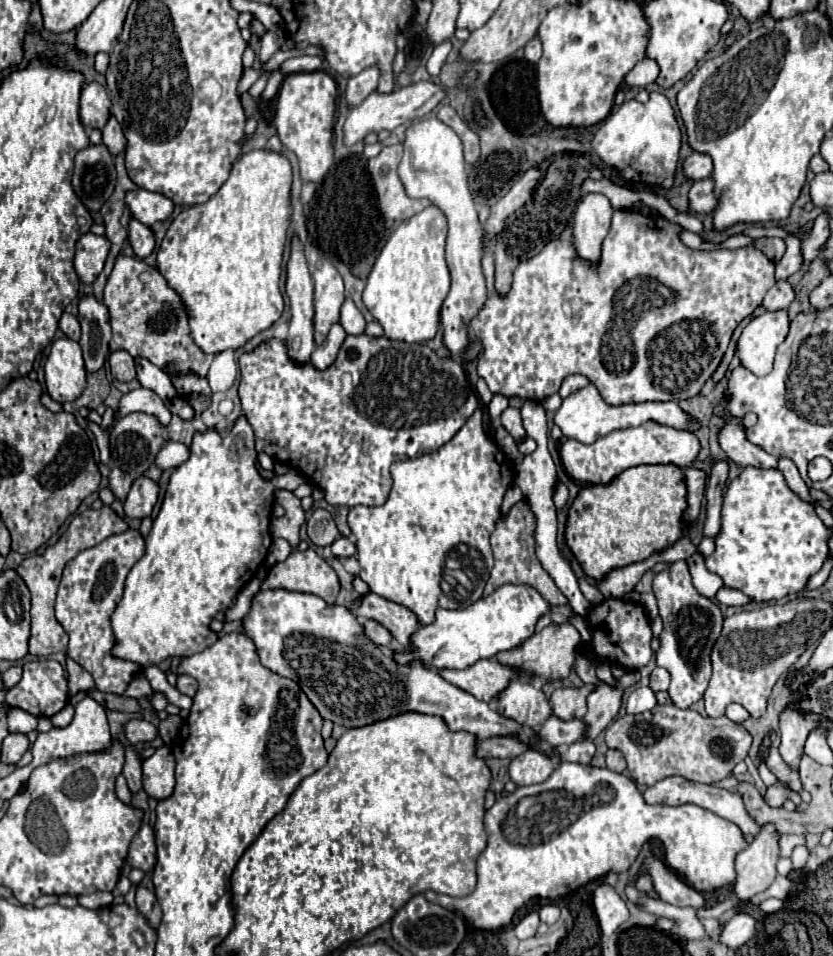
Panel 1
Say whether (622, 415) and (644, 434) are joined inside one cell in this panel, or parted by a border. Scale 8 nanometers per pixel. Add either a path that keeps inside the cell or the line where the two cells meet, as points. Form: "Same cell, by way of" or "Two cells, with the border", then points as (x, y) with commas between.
Two cells, with the border (594, 443), (600, 436), (608, 435), (611, 431), (639, 427), (639, 425), (648, 422), (655, 422), (660, 426), (684, 431)

